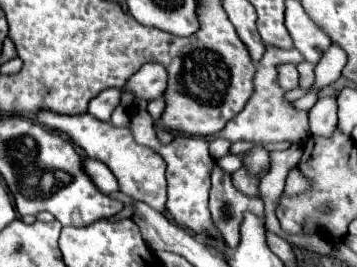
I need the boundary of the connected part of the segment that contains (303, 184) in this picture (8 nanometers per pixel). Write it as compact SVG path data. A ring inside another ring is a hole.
M291 168L289 174L287 174L287 182L285 182L285 192L283 194L287 194L287 196L295 194L295 196L299 196L305 190L309 190L309 186L311 186L311 182L297 168Z

